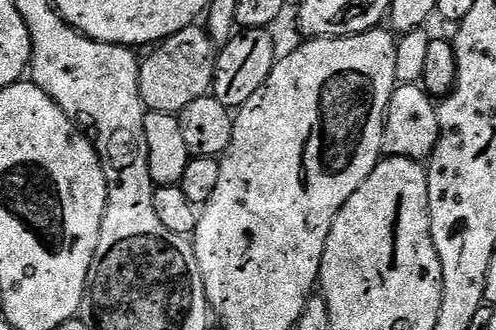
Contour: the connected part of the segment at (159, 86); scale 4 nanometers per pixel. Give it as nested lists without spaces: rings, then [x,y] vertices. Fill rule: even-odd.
[[[195,24],[176,32],[157,43],[150,52],[147,58],[141,59],[138,68],[140,96],[147,111],[177,116],[192,104],[192,100],[200,100],[211,93],[218,55],[214,41],[201,25]]]

